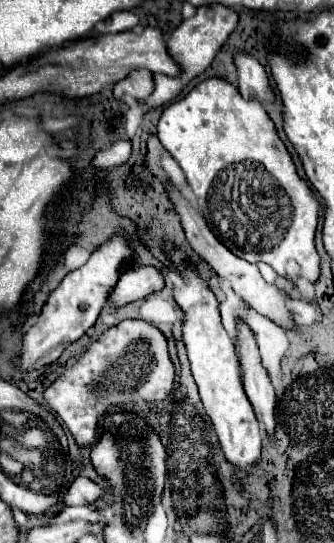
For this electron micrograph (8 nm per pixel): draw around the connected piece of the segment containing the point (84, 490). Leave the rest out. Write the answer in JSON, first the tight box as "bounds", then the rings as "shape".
{"bounds":[64,477,104,505],"shape":[[[76,477],[74,483],[70,485],[68,493],[64,495],[64,503],[66,505],[88,505],[94,503],[102,497],[104,489],[100,485],[96,485],[92,479],[88,477]]]}

